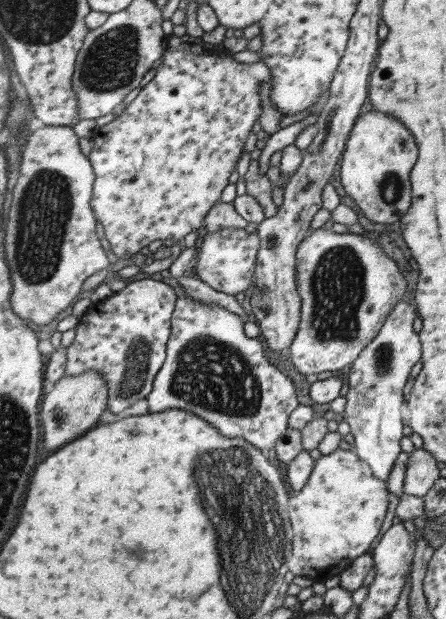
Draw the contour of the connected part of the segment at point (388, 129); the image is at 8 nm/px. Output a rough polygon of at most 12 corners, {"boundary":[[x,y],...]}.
{"boundary":[[367,106],[350,131],[341,183],[366,218],[411,207],[418,148]]}

